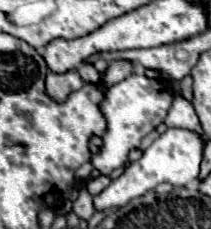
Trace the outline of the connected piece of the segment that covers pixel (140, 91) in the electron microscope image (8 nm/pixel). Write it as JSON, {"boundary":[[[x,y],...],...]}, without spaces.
{"boundary":[[[132,74],[122,82],[106,88],[104,100],[100,102],[100,112],[106,118],[106,132],[102,134],[102,148],[92,156],[92,166],[102,174],[110,176],[112,170],[122,168],[128,160],[128,152],[140,146],[140,140],[164,122],[172,104],[172,94],[158,82],[146,76]]]}

